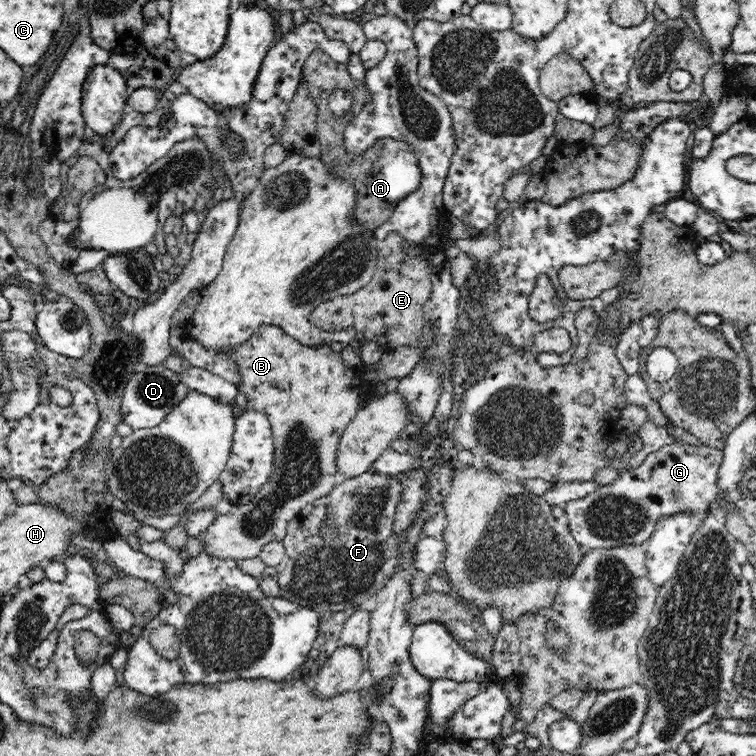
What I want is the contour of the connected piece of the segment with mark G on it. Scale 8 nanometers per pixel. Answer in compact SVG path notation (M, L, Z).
M677 441L664 445L660 450L648 454L642 464L629 466L610 484L598 485L597 490L585 498L566 503L563 509L568 514L572 536L584 549L646 544L660 519L684 511L699 513L709 510L719 494L718 468L722 464L722 458L721 449L708 445L682 444Z

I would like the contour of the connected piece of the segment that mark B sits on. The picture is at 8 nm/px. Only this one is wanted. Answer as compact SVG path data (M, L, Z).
M263 325L254 334L242 344L235 346L234 350L228 350L228 352L223 352L220 350L218 354L228 355L236 365L238 365L241 381L237 385L239 391L244 392L247 397L247 408L250 408L256 412L261 412L262 414L268 417L270 421L270 427L272 427L272 436L274 439L274 470L268 478L268 482L256 492L256 494L249 498L248 503L239 503L237 505L232 505L230 512L218 515L214 522L210 523L210 526L200 532L196 537L199 538L199 542L203 545L203 548L220 559L234 559L234 560L244 560L247 558L258 557L262 547L265 544L268 544L272 541L282 542L283 538L286 536L288 523L295 518L296 515L300 513L300 510L303 510L308 504L312 503L312 500L324 496L326 493L329 493L333 486L339 481L339 475L336 472L336 452L340 438L344 434L345 428L350 424L350 421L355 417L355 414L360 409L360 400L367 398L369 392L372 396L383 396L386 392L385 383L378 383L374 385L367 385L360 377L356 376L355 369L346 368L342 360L341 354L336 350L331 349L328 345L325 346L308 346L302 343L299 343L295 338L292 338L285 334L283 330L274 325Z

